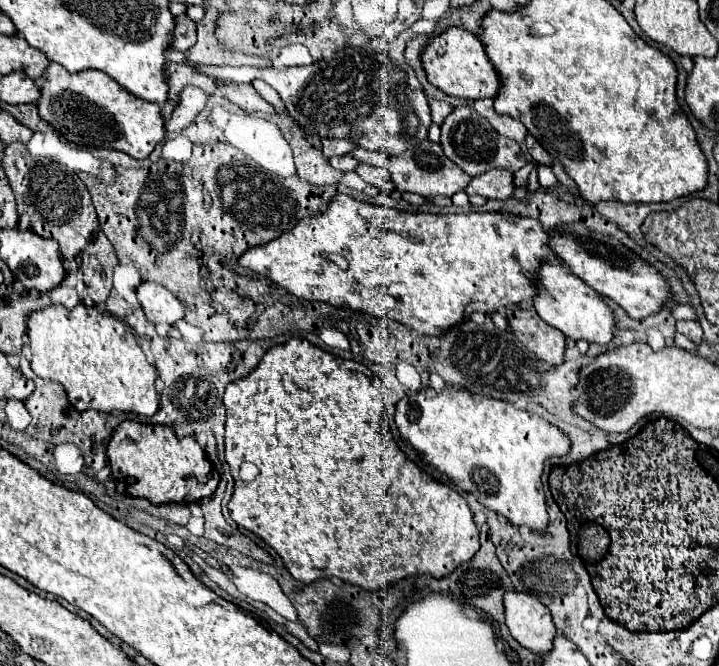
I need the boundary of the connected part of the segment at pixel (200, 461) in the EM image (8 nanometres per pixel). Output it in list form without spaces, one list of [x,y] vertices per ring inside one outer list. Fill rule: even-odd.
[[[123,421],[107,445],[107,461],[119,495],[143,497],[153,505],[167,505],[171,501],[183,501],[183,505],[189,505],[189,501],[199,503],[211,497],[219,485],[219,473],[203,447],[193,437],[179,439],[173,427],[167,425]]]

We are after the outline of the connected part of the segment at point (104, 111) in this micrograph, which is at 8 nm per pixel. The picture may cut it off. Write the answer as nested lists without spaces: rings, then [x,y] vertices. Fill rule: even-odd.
[[[51,63],[41,81],[39,117],[59,135],[85,149],[119,149],[135,159],[145,159],[165,137],[161,107],[133,97],[103,71],[69,73],[59,63]],[[93,115],[99,115],[93,125]]]

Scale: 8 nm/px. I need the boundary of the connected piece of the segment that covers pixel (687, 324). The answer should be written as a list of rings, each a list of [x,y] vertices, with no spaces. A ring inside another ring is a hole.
[[[677,321],[677,331],[683,333],[685,337],[689,337],[695,345],[699,345],[703,341],[703,329],[697,321]]]

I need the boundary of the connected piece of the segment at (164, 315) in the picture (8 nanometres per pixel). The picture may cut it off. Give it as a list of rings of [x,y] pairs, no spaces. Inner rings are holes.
[[[143,281],[137,289],[137,299],[151,323],[167,323],[175,325],[179,319],[183,319],[183,305],[181,301],[167,291],[159,283]]]

